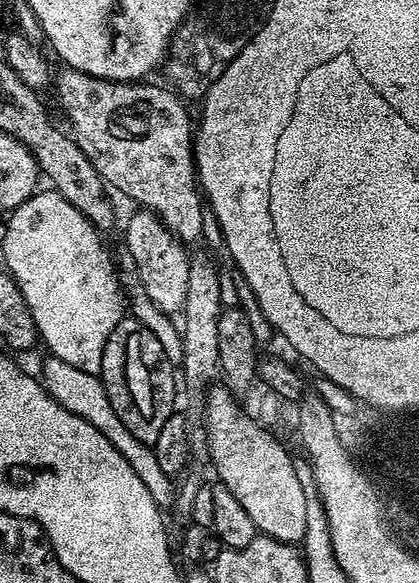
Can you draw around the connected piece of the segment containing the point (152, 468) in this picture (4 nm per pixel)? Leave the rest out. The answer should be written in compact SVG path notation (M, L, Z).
M46 355L43 362L43 370L39 373L41 383L47 393L64 406L65 410L70 413L77 414L78 417L85 418L91 425L97 427L109 442L116 446L117 450L129 466L137 473L137 478L141 482L145 482L145 488L152 495L153 500L157 502L161 510L168 510L175 500L175 492L173 490L172 479L161 470L158 465L157 456L154 449L143 442L138 441L129 434L129 430L125 429L125 424L117 417L116 411L113 410L112 404L109 402L107 391L103 386L103 381L99 376L91 375L87 371L77 370L76 367L69 366L67 362L62 362L59 358L52 355Z

